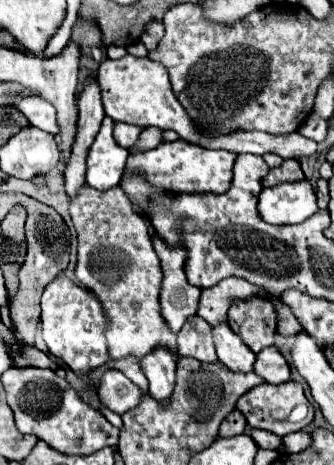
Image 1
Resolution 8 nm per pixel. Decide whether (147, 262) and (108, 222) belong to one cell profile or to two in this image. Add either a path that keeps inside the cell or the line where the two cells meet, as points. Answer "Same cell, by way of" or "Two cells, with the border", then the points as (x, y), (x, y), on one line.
Same cell, by way of (123, 246)

